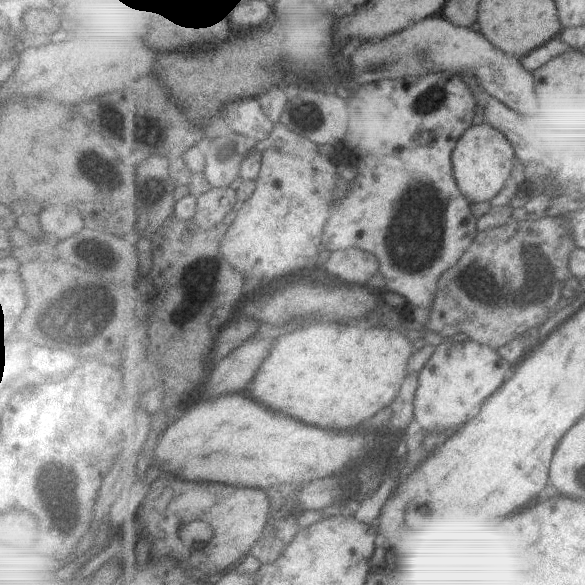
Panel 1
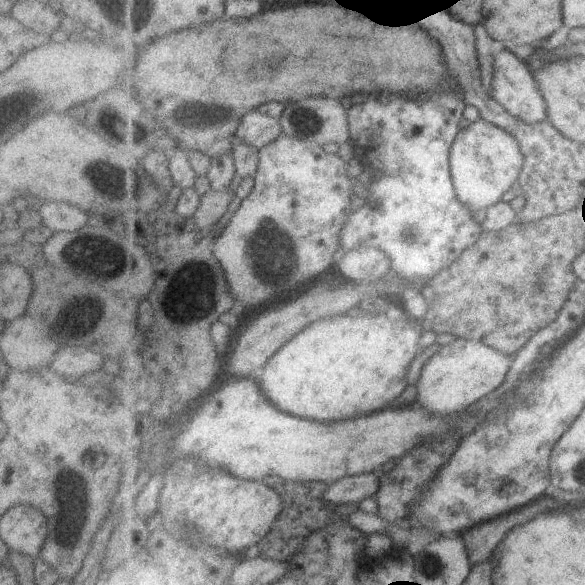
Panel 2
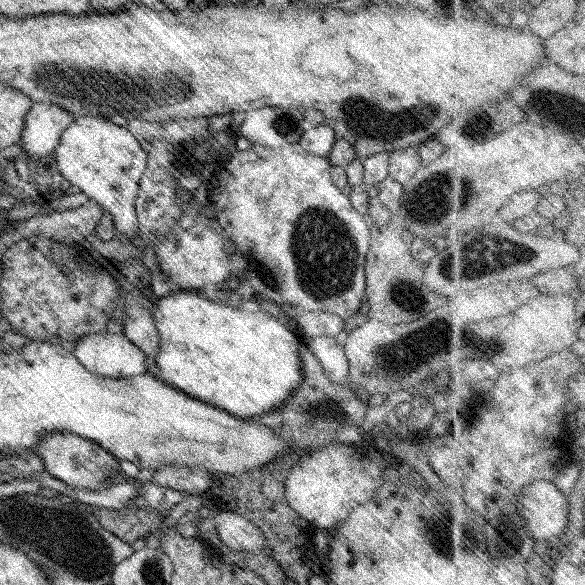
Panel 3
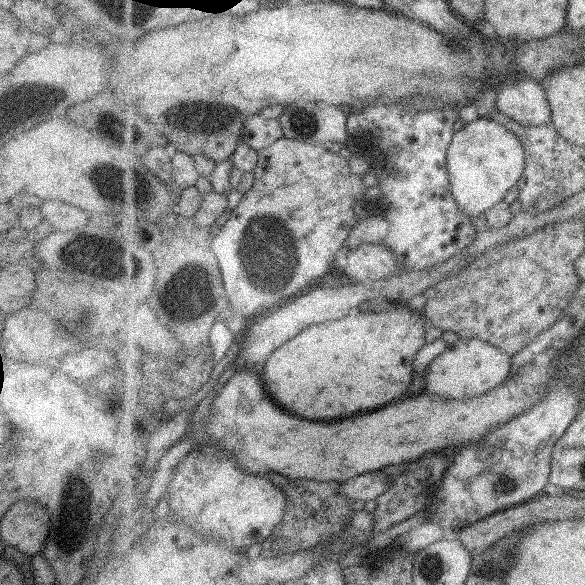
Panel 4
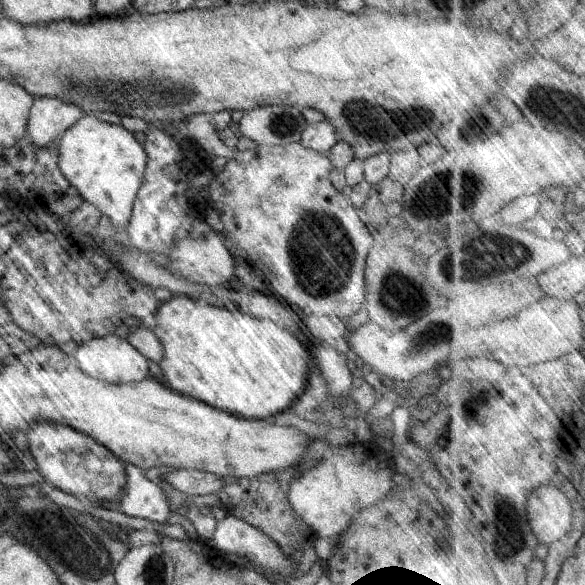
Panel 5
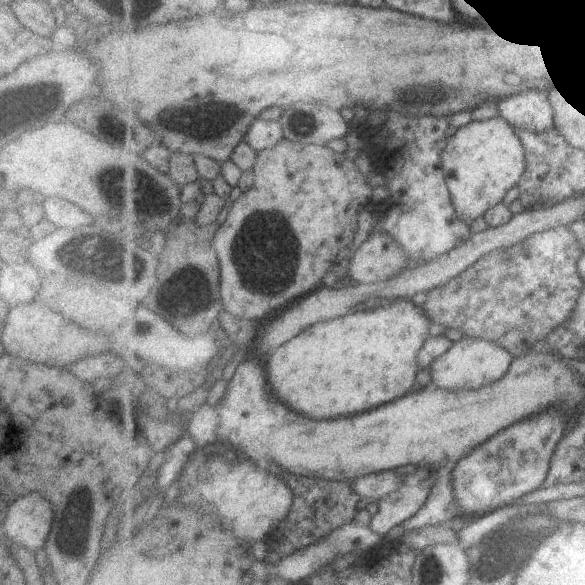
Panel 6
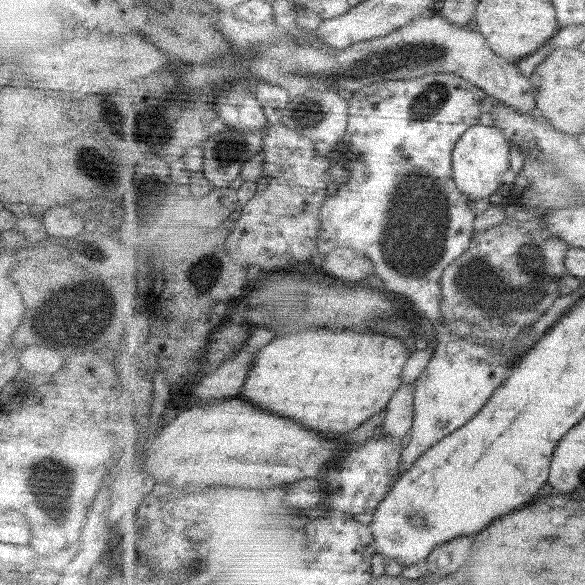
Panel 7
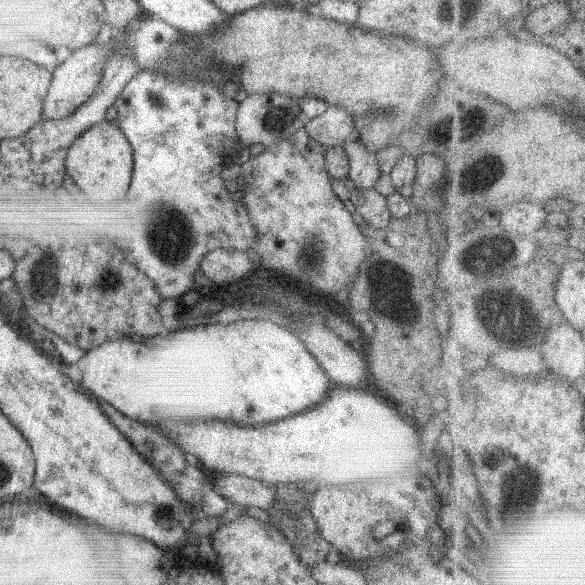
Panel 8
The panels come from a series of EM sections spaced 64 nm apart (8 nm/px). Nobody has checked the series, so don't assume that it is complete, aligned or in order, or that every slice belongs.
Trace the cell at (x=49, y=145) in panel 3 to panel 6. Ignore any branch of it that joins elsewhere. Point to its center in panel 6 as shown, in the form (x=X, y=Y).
(x=534, y=111)

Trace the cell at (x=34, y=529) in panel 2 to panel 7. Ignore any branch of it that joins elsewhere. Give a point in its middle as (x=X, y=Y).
(x=9, y=527)

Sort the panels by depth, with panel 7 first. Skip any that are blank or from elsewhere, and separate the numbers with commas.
7, 1, 8, 2, 4, 6, 5, 3

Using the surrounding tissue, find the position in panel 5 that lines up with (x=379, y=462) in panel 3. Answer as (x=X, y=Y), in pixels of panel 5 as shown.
(x=379, y=462)

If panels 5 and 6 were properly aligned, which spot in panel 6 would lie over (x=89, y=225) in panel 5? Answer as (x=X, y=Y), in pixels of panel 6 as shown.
(x=495, y=225)

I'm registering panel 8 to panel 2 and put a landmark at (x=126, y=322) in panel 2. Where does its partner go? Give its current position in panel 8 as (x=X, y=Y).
(x=458, y=322)

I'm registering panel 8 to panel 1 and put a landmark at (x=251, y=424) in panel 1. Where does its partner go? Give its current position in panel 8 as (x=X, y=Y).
(x=333, y=424)

